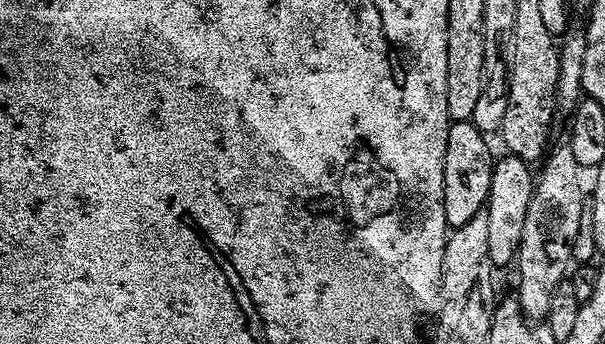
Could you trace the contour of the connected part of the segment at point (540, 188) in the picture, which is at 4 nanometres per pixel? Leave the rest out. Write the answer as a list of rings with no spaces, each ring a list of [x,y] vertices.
[[[560,138],[557,144],[555,141],[551,145],[539,168],[532,186],[530,206],[526,206],[522,242],[514,261],[514,299],[520,303],[521,310],[532,322],[547,321],[550,298],[554,298],[554,290],[558,290],[558,286],[569,275],[570,265],[573,263],[571,250],[574,247],[574,238],[578,235],[582,202],[586,195],[586,188],[580,185],[582,169],[578,162],[574,162],[574,154],[567,139]]]

